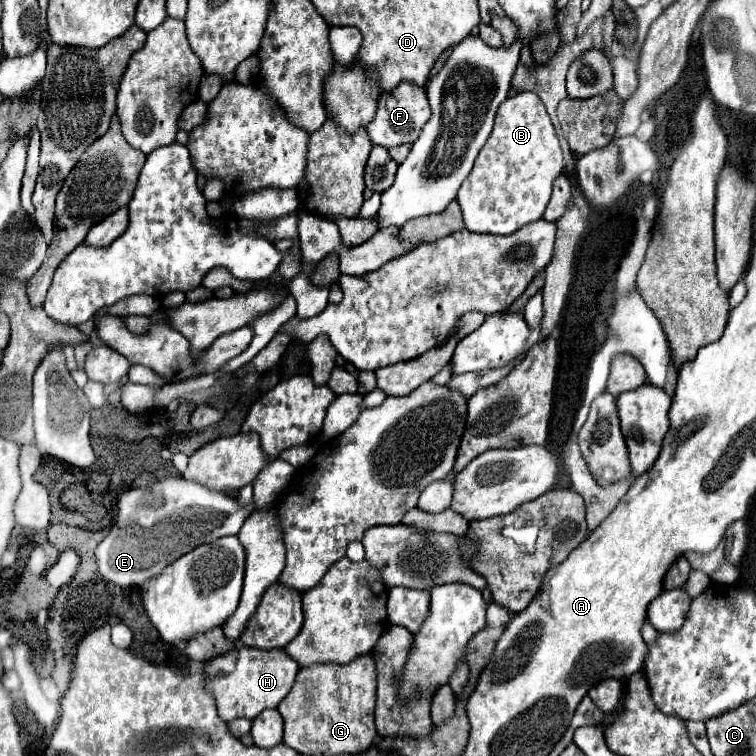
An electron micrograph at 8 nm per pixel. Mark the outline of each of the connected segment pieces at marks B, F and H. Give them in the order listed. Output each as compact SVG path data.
M518 93L516 97L508 97L500 105L492 135L488 137L472 173L466 177L456 197L466 229L510 235L524 225L524 221L518 219L542 219L552 193L552 185L544 185L546 173L554 173L556 179L560 171L564 171L562 161L556 129L540 97L536 93Z
M402 81L392 91L386 91L380 95L376 115L368 123L366 129L368 129L368 135L374 145L382 145L382 147L390 149L390 147L396 147L402 143L414 143L416 137L420 135L420 129L428 121L428 117L430 117L430 105L428 105L424 89L414 83Z
M238 645L236 649L208 661L206 677L208 677L208 689L216 697L218 715L224 721L232 721L238 717L254 719L264 709L276 709L292 689L296 677L294 673L298 673L298 669L300 665L286 653L286 649L266 651Z

